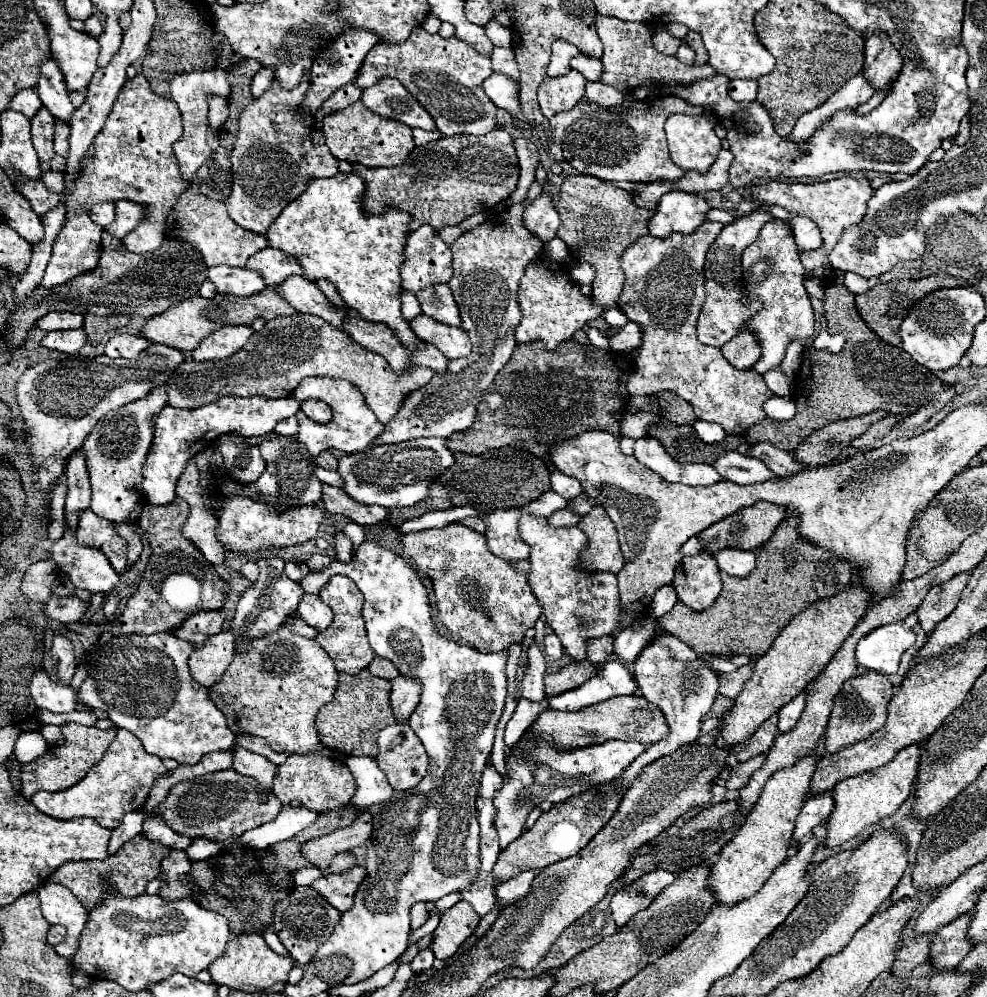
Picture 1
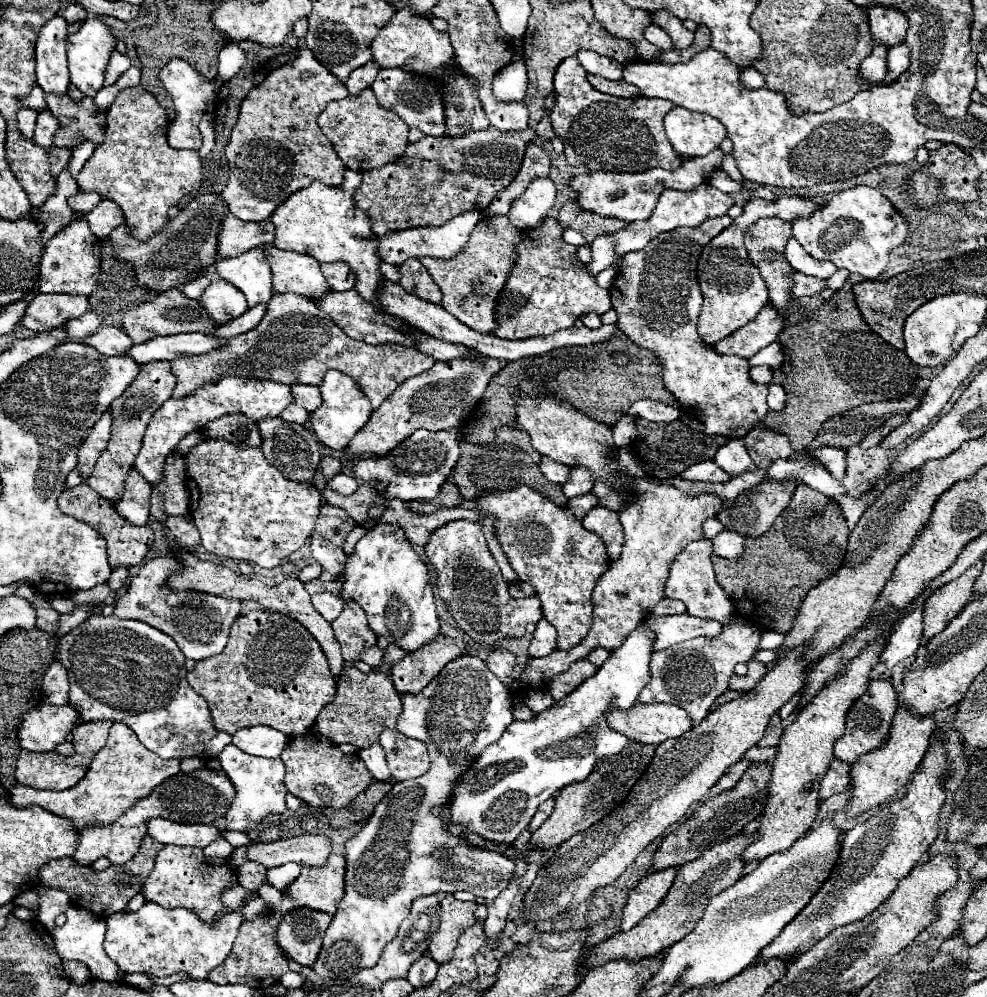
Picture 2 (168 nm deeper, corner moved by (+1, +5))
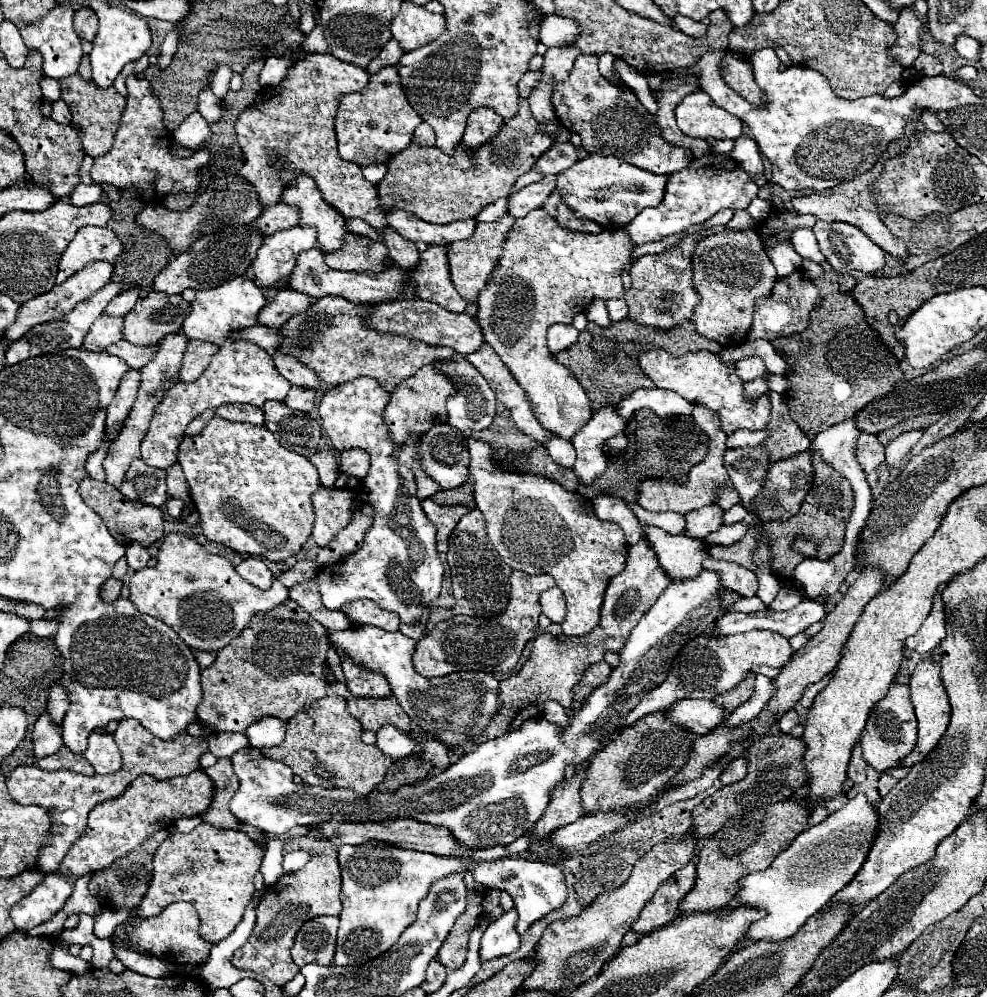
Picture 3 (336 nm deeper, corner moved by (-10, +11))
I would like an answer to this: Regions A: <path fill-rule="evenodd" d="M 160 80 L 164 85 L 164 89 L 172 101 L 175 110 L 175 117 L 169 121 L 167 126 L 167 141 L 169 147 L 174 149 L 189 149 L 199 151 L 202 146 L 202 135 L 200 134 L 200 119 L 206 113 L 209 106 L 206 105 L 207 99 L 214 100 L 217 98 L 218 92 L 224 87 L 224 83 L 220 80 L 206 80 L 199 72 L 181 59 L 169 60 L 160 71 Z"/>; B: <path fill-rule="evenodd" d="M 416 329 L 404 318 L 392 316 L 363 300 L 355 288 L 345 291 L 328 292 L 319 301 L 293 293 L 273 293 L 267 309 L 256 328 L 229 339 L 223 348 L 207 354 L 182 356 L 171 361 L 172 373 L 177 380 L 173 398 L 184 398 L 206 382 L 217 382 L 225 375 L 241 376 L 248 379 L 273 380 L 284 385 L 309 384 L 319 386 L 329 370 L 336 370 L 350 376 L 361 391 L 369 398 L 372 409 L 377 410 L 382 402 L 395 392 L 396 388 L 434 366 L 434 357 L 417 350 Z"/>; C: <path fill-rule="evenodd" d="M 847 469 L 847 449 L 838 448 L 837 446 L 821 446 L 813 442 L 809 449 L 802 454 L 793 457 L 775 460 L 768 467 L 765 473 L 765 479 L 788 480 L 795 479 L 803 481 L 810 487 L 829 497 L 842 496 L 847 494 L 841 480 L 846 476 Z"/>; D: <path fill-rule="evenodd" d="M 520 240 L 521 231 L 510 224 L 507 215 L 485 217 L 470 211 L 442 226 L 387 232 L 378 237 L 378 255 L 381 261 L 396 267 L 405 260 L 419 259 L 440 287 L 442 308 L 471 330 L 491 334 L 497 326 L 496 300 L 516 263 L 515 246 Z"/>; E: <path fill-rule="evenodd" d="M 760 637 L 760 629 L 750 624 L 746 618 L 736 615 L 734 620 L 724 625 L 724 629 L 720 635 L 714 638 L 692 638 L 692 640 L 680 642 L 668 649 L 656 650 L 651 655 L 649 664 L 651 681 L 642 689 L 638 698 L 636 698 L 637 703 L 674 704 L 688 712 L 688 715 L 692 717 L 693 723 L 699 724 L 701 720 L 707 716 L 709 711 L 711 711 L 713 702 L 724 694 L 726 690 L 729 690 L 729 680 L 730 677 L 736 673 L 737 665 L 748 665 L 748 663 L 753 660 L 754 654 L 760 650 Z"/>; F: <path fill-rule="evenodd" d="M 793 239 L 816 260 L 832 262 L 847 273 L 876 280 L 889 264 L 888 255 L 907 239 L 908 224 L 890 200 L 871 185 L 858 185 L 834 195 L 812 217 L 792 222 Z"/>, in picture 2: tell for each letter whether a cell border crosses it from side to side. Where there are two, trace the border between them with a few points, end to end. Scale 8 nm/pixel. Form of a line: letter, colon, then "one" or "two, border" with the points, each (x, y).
A: one
B: two, border (316, 301), (315, 303), (348, 336), (354, 339), (373, 344), (399, 343), (414, 347)
C: two, border (806, 451), (810, 452), (840, 481)
D: two, border (483, 215), (471, 230), (467, 242), (454, 255), (447, 258), (424, 256), (419, 259)
E: one
F: one

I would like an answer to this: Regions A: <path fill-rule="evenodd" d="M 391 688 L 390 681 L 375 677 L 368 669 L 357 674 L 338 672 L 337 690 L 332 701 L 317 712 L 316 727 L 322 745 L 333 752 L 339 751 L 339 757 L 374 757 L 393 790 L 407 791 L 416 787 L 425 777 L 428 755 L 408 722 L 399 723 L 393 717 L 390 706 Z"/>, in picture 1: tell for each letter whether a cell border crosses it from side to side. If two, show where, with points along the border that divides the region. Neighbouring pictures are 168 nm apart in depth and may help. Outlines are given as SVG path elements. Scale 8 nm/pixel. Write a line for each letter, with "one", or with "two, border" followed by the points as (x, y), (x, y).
A: two, border (396, 722), (388, 724), (377, 734), (376, 757)

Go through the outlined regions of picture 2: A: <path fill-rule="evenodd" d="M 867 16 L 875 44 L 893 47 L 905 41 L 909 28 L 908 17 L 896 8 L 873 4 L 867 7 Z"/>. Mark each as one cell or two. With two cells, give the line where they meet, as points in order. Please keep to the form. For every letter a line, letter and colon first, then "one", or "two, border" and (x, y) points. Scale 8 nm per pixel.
A: one

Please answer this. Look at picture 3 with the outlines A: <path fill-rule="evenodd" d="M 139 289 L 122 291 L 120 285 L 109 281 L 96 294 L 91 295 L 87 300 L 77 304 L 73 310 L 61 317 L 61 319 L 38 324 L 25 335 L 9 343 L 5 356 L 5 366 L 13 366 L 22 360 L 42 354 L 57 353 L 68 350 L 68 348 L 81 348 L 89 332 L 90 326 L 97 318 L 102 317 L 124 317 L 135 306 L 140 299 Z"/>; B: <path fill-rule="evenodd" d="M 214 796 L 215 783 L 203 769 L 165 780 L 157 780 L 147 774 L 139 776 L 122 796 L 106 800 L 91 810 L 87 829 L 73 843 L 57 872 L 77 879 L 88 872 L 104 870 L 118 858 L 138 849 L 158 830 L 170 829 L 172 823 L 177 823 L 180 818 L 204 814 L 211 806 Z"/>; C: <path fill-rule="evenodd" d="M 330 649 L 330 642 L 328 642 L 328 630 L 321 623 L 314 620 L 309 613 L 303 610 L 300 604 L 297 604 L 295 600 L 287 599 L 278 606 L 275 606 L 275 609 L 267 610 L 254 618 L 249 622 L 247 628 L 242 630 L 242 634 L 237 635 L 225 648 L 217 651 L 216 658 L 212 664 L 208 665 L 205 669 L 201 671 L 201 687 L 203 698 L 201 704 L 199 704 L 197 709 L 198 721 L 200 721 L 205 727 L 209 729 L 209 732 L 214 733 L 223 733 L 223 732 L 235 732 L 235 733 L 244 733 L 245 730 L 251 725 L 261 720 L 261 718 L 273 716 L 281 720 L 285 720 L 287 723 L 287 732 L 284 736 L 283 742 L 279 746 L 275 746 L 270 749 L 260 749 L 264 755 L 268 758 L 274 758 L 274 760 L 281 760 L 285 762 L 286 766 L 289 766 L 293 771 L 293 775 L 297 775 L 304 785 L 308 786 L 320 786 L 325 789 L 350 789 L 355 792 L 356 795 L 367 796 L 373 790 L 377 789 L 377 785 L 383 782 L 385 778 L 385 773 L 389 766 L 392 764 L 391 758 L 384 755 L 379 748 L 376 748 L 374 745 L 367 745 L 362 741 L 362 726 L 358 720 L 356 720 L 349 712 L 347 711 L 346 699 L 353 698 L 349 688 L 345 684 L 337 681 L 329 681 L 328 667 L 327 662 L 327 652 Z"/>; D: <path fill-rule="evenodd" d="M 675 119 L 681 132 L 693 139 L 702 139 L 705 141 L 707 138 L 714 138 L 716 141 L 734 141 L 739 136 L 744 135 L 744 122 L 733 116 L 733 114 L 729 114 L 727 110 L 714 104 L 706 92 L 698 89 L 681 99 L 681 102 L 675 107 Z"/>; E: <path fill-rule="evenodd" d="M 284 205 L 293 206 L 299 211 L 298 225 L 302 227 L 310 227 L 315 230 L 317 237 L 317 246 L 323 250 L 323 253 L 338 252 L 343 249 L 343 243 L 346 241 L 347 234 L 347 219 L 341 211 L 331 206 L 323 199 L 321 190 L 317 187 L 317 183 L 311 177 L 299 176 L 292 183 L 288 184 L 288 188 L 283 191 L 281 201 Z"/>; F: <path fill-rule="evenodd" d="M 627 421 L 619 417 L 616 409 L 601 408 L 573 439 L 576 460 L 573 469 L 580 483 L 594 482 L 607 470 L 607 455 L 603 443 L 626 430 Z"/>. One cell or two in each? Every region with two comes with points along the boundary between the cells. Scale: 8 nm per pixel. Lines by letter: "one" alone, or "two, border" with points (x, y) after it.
A: two, border (121, 290), (108, 302), (101, 315)
B: one
C: two, border (345, 699), (335, 694), (321, 697), (309, 709), (299, 711), (286, 722)
D: one
E: one
F: one

